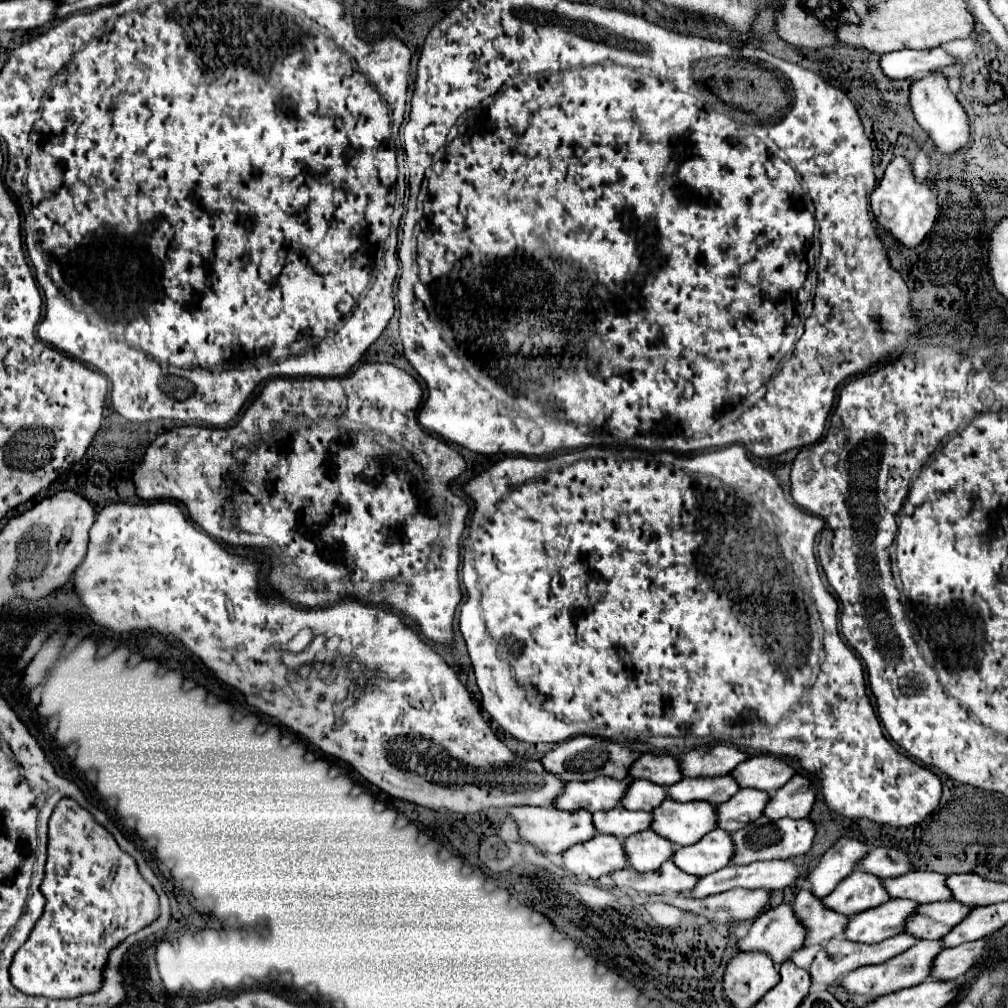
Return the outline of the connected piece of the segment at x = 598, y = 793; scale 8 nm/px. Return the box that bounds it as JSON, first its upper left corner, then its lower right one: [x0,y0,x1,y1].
[556,776,634,812]

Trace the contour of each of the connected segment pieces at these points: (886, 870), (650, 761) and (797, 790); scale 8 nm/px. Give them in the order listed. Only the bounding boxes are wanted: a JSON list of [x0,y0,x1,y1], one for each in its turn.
[[858,848,914,878],[632,754,684,786],[764,774,816,820]]

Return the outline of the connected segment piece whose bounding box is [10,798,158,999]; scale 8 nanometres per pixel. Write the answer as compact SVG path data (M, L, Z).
M62 798L48 822L48 858L40 892L46 898L44 914L32 928L28 940L14 954L10 966L12 984L30 996L50 999L70 999L100 989L102 968L114 946L128 934L148 926L158 916L158 896L152 886L140 876L130 854L122 852L114 836L92 820L92 814L80 808L72 798Z

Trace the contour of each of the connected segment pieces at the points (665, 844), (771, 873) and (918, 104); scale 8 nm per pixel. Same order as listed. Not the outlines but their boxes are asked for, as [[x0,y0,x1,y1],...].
[[624,830,678,872],[688,858,800,896],[910,72,968,154]]

